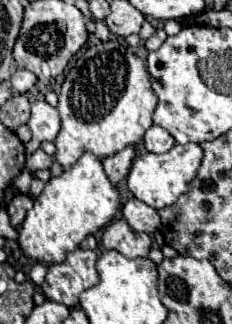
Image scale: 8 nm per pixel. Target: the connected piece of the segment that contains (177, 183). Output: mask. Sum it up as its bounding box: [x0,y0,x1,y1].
[127,143,203,209]

